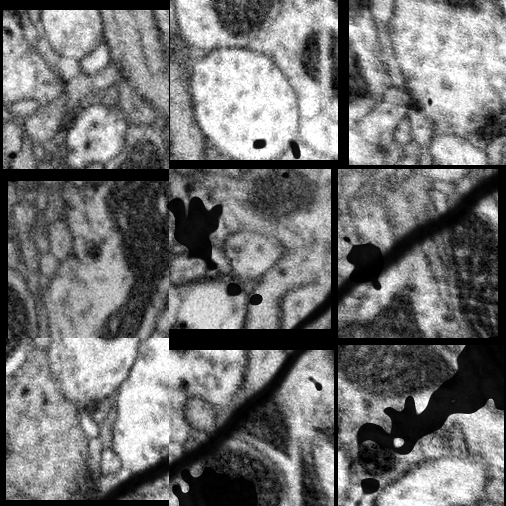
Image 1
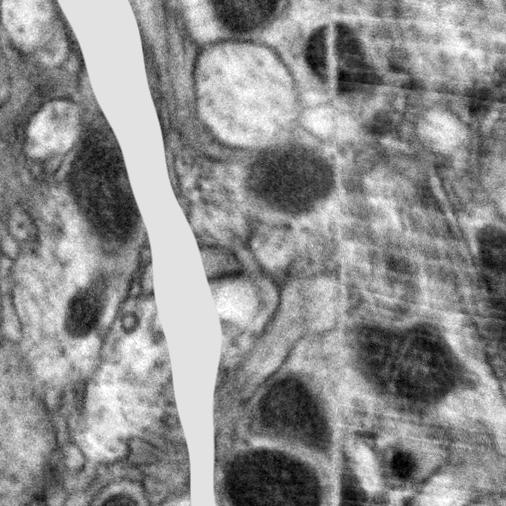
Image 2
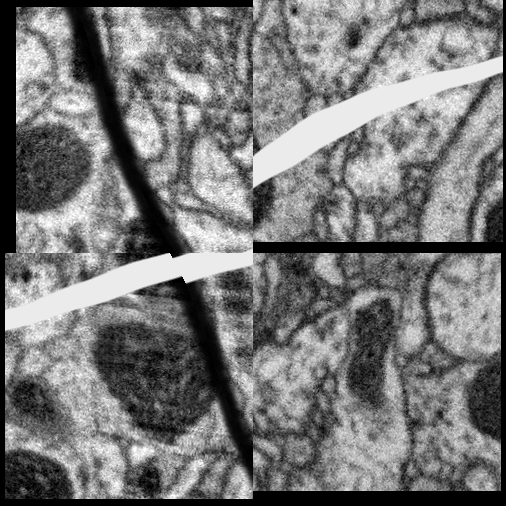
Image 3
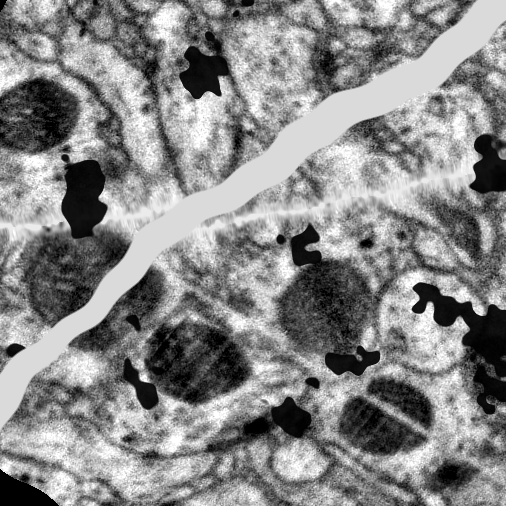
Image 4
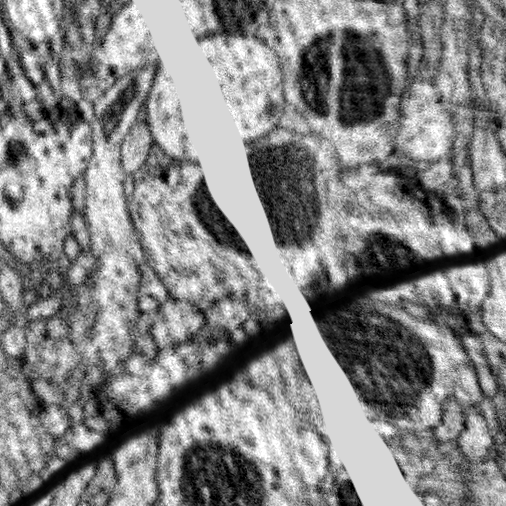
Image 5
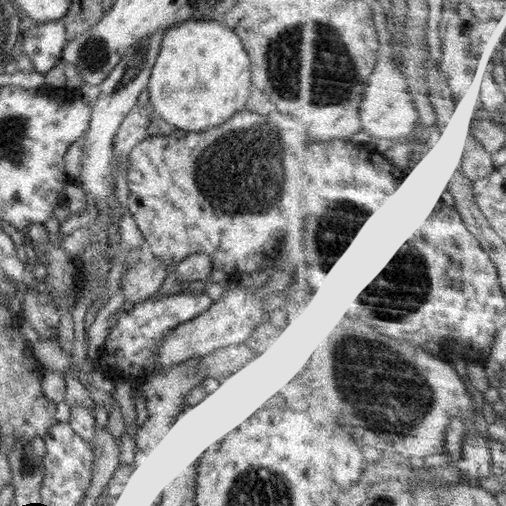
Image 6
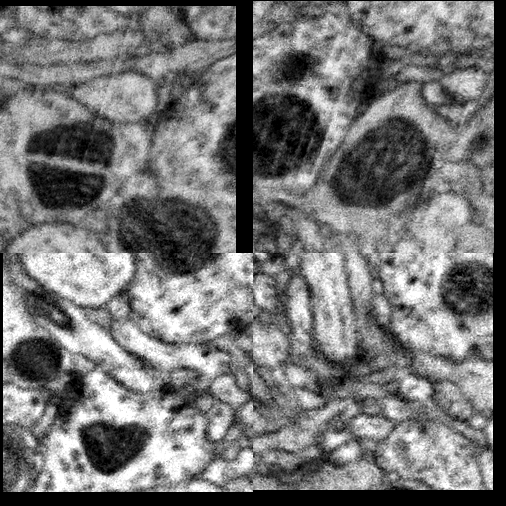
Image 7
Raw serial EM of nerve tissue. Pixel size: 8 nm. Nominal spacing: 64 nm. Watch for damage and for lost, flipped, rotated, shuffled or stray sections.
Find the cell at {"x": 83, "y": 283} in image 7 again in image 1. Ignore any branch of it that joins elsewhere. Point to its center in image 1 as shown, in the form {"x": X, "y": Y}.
{"x": 247, "y": 109}

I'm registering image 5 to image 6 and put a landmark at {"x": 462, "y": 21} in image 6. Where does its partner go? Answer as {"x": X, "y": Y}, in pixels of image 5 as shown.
{"x": 501, "y": 24}

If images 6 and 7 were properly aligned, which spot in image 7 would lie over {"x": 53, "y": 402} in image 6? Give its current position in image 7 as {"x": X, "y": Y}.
{"x": 357, "y": 453}

